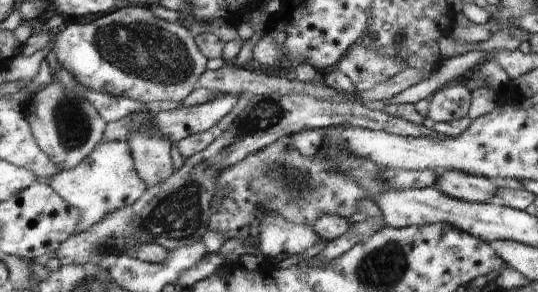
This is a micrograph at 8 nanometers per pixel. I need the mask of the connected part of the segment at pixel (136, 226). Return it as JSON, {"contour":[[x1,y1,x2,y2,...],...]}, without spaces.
{"contour":[[294,92,288,96,253,95,248,105,227,126,227,129,224,132,217,132,214,141,206,149,188,157,184,166,176,170,170,179,149,188,138,203,120,208,104,217,104,220,96,226,88,228,86,232,71,236,56,250,56,258,60,258,64,266,86,266,86,264,99,266,104,256,119,257,126,253,128,246,156,243,174,252,182,246,202,242,202,236,208,230,211,216,210,203,215,195,216,178,224,168,234,166,236,162,244,160,248,154,254,154,280,138,288,138,304,130,328,128,340,124,405,137,431,136,432,140,444,138,443,135,438,135,423,124,414,124,404,118,390,116,384,111,367,108,358,102,326,102,326,100,310,98,302,92]]}

